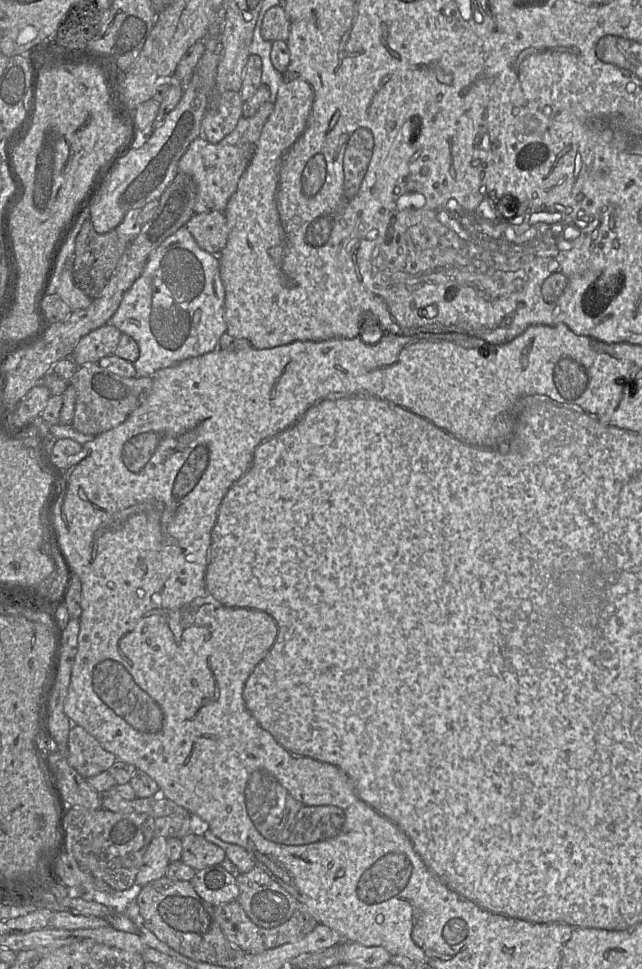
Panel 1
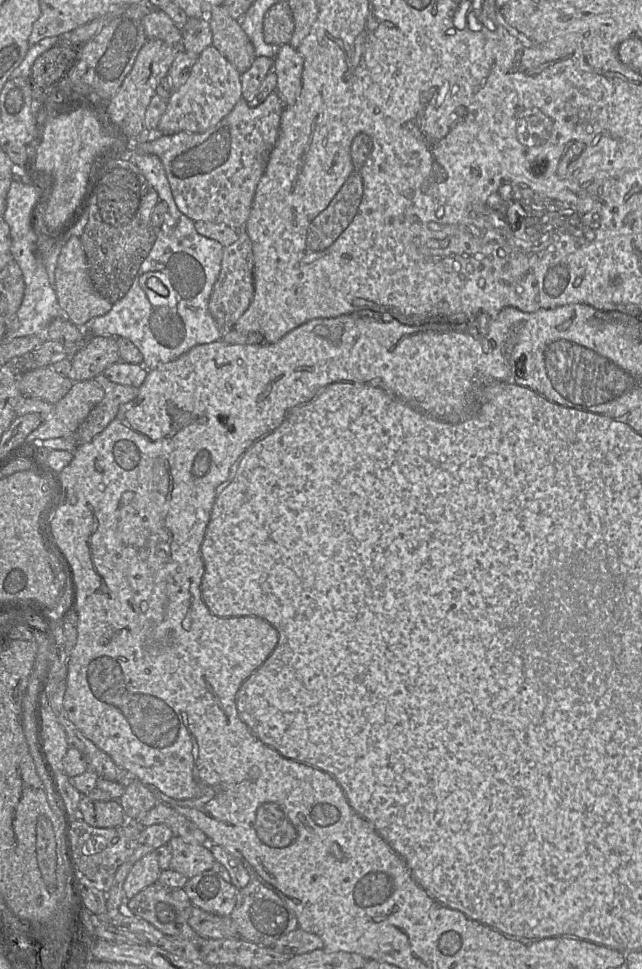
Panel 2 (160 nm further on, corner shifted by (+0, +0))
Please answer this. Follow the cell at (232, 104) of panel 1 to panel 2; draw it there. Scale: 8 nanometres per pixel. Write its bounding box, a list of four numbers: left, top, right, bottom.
[157,47,242,135]

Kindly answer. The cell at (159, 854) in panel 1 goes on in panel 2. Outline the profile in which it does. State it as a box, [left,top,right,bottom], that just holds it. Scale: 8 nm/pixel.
[124,851,161,899]

